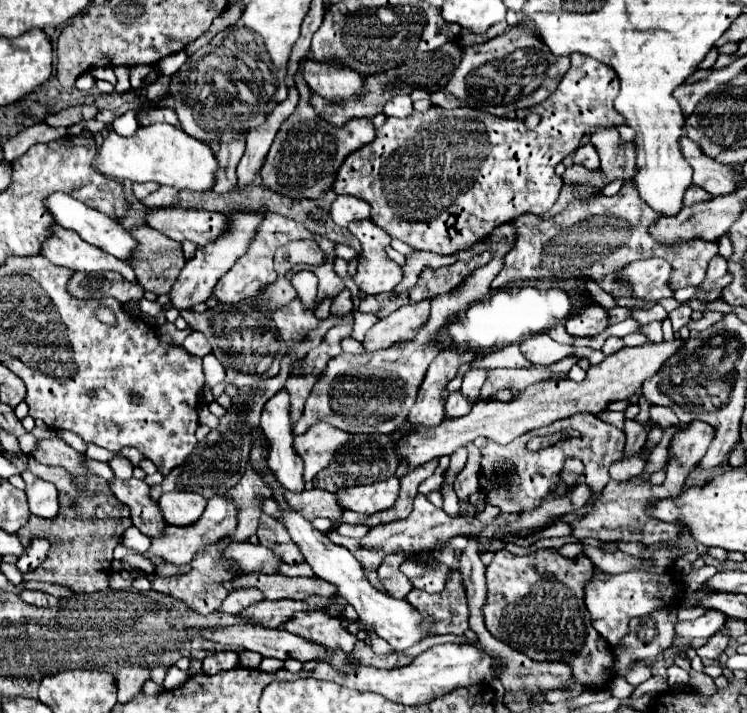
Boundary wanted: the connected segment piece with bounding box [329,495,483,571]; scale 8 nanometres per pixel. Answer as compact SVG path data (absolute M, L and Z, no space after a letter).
M417 495L415 497L415 507L411 511L411 515L407 519L401 521L393 521L387 525L377 525L373 527L363 539L349 539L349 537L341 537L339 533L329 533L329 539L335 545L343 545L347 547L353 557L361 563L363 569L367 571L377 571L383 557L389 553L401 553L405 557L421 553L421 549L425 547L425 543L447 543L451 537L455 535L479 535L483 531L483 525L475 519L473 523L467 523L461 515L459 517L449 517L443 509L437 509L435 505L429 503L429 499L425 495Z

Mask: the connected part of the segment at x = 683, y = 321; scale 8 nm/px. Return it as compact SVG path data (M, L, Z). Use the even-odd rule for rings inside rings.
M681 305L681 307L677 307L675 311L671 311L669 313L669 319L671 319L671 323L673 323L673 331L679 331L681 327L685 327L687 323L689 323L689 319L691 319L691 307L689 305Z

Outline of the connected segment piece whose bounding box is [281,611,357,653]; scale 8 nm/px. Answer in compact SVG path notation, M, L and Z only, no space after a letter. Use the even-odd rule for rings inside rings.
M323 611L295 613L281 627L307 641L315 641L317 645L327 645L327 649L343 649L345 653L351 653L357 643L357 637L345 631L341 619L329 617Z

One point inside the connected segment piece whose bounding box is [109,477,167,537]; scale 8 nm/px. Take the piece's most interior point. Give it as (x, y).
(145, 514)

